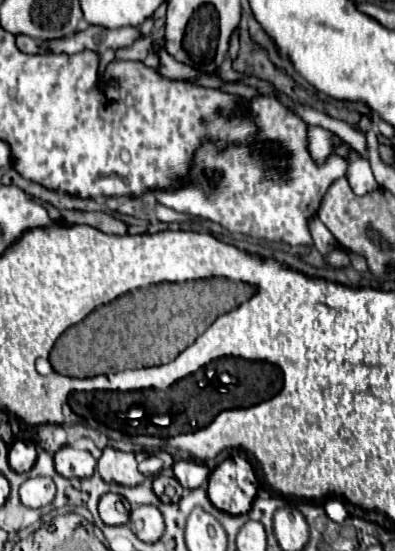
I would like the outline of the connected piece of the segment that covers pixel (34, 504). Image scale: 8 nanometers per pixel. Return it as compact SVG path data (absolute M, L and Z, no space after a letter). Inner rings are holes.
M33 477L21 485L19 495L21 495L23 505L31 509L41 509L53 501L55 483L51 477Z

